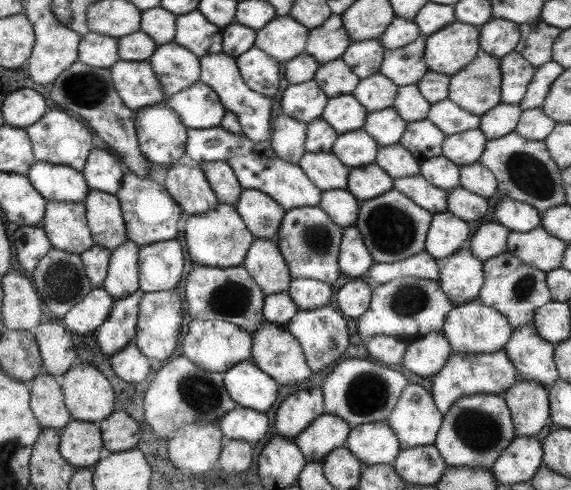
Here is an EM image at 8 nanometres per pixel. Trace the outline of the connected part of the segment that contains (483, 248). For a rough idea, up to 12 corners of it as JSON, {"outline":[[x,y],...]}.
{"outline":[[487,222],[466,247],[483,263],[507,250],[510,232]]}

